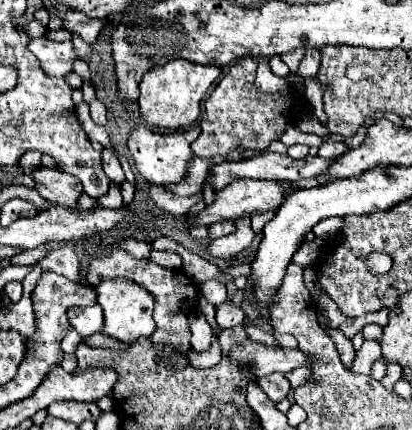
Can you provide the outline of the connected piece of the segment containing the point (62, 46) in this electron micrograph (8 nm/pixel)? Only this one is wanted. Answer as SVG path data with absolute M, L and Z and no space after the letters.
M33 39L29 43L29 51L41 61L43 71L49 77L63 79L73 71L73 61L79 59L73 51L71 41L54 41L51 39Z

